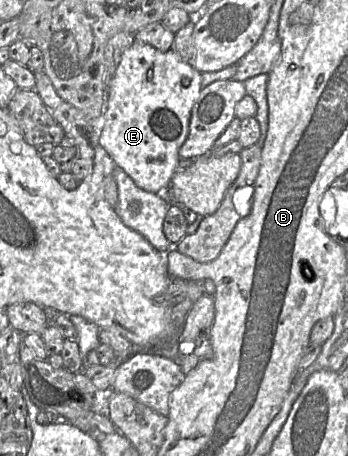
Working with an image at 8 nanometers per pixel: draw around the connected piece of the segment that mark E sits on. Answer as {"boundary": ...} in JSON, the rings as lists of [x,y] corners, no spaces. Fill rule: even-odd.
{"boundary":[[[134,36],[132,45],[123,52],[109,85],[99,143],[115,165],[141,189],[156,194],[169,189],[171,178],[181,164],[179,149],[188,136],[191,110],[201,89],[201,72],[173,49],[161,51],[135,40]]]}

